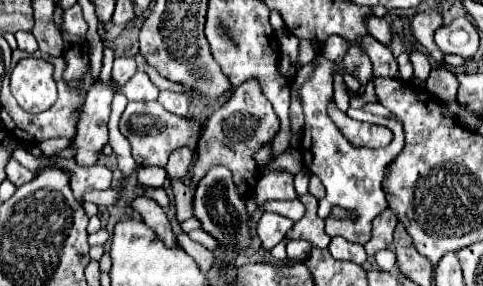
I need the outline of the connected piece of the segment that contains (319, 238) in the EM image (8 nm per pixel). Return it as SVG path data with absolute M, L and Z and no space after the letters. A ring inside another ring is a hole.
M309 193L299 199L307 211L305 211L305 217L299 223L295 223L295 227L289 231L289 239L307 239L315 247L325 249L329 245L331 237L323 231L323 221L317 217L317 199Z

